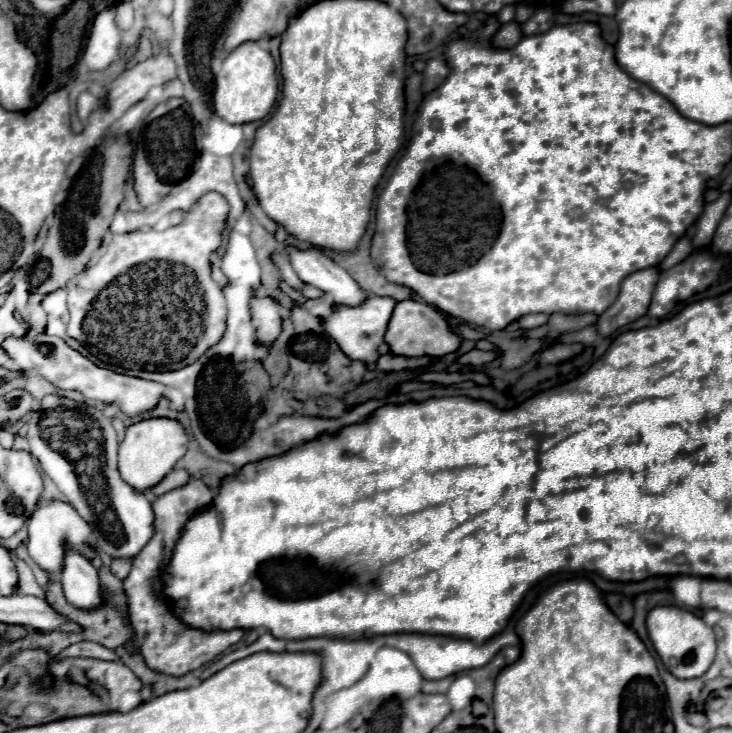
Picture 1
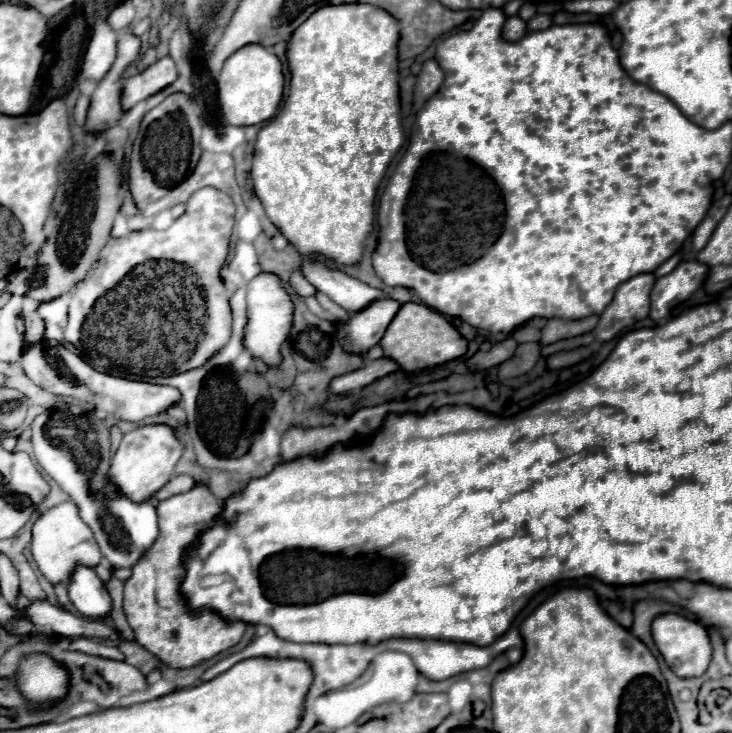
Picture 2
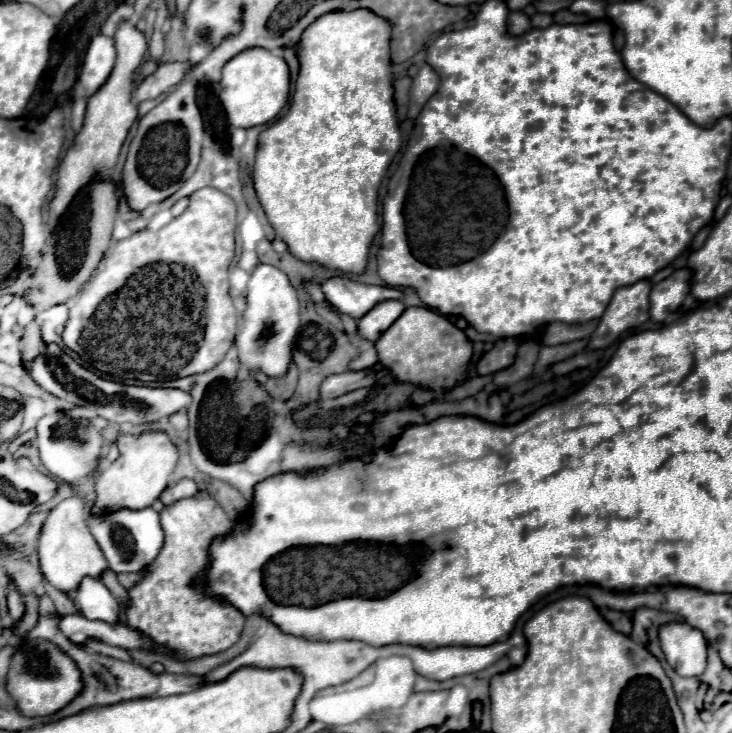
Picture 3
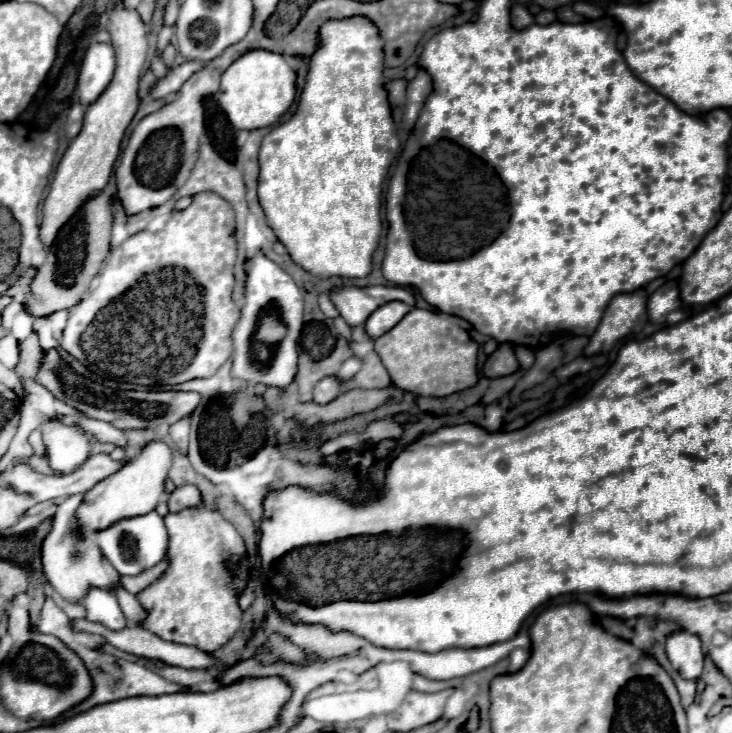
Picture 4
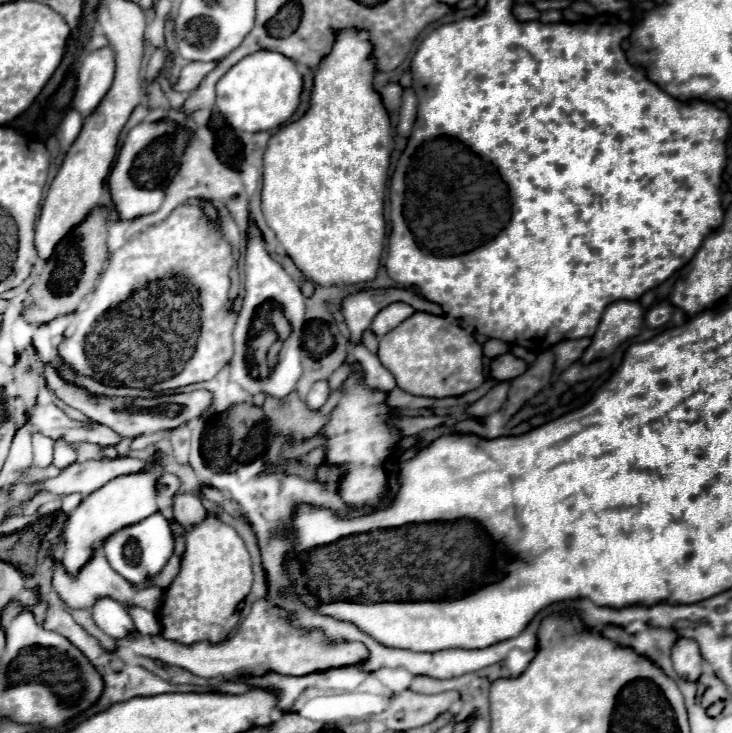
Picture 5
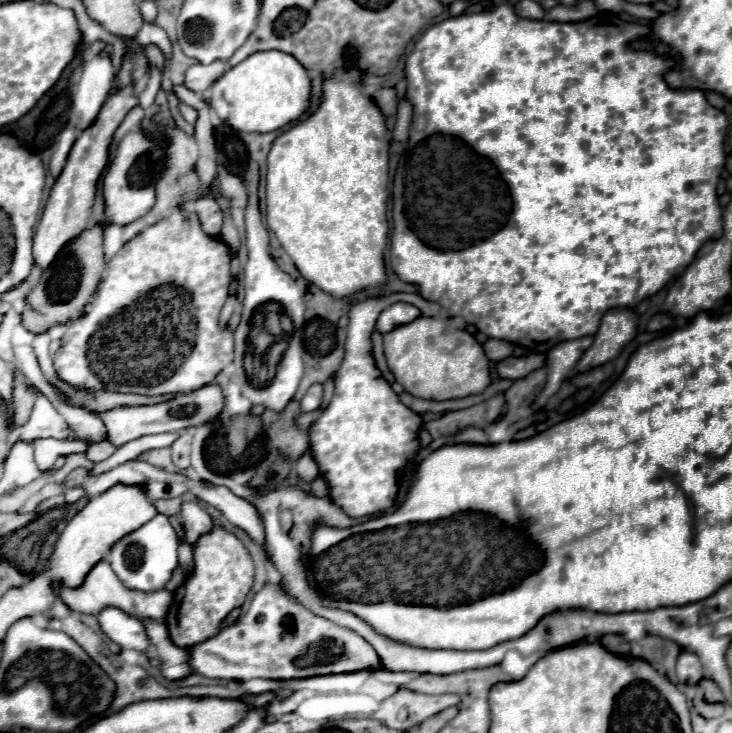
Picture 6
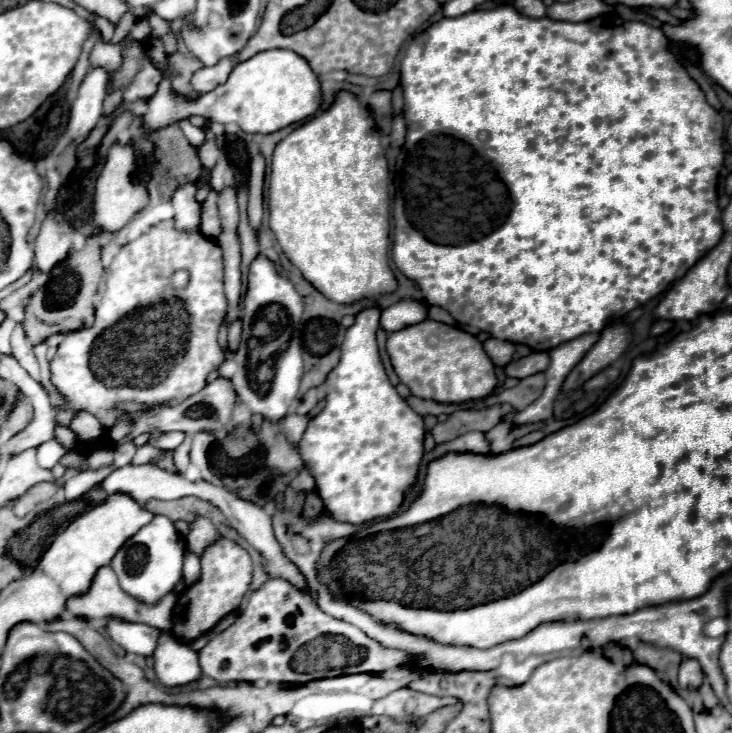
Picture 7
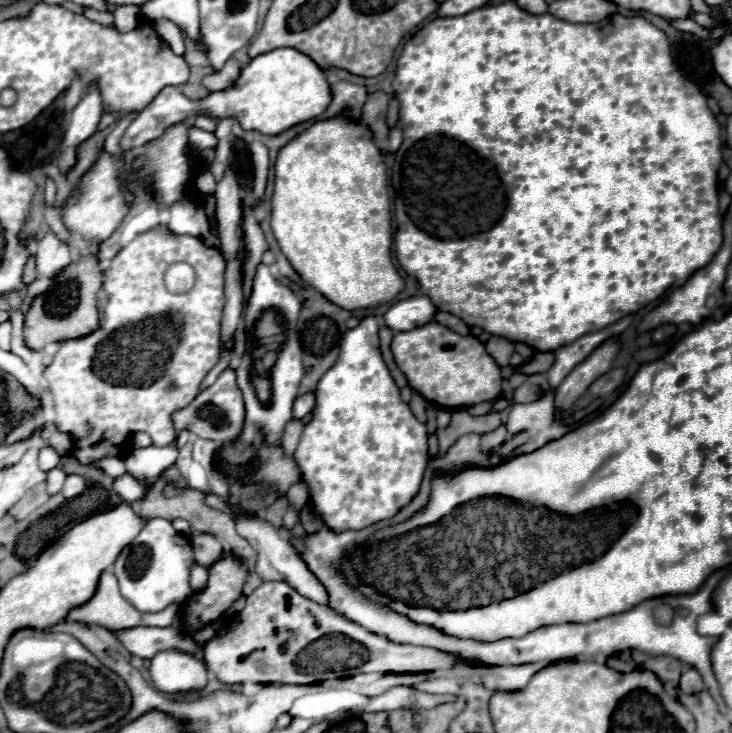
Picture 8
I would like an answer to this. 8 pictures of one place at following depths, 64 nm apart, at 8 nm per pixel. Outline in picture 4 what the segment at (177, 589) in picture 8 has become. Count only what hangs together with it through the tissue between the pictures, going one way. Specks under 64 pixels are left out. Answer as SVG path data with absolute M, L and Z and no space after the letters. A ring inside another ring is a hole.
M156 512L130 518L130 520L122 520L102 532L96 532L94 538L102 554L122 576L136 576L144 572L146 568L156 566L166 556L166 550L168 550L168 532L164 528L164 518Z

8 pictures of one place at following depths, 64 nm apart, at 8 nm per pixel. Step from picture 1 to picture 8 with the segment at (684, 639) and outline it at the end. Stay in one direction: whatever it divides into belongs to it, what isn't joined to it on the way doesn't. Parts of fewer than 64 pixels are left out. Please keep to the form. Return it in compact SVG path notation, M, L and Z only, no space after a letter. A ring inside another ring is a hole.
M688 668L680 678L680 690L684 694L698 694L704 690L704 682L694 668Z

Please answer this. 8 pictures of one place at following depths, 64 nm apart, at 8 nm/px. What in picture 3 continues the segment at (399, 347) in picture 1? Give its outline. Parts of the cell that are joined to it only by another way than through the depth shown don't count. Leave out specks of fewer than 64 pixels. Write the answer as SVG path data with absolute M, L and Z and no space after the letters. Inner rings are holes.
M420 306L406 308L404 314L376 342L378 358L384 368L404 384L414 384L424 390L444 392L466 382L466 370L472 356L472 342L442 314Z

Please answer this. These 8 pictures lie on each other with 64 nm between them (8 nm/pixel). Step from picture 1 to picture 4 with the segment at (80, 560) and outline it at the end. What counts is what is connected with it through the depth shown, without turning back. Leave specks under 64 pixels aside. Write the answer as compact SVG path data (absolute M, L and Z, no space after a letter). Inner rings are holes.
M92 588L88 596L82 600L82 606L88 610L88 620L104 624L108 630L118 632L120 628L128 626L128 620L116 604L116 596L108 590Z

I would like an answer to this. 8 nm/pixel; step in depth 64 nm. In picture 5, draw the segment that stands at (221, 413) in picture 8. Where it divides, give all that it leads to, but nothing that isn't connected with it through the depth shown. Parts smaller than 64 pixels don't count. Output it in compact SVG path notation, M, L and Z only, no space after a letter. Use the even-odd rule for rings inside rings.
M44 368L46 386L54 390L54 394L68 406L84 412L88 418L112 428L120 438L136 438L146 432L160 432L160 430L174 430L190 420L200 418L212 404L212 392L208 390L194 390L190 394L170 394L158 398L92 398L84 388L68 386L54 368Z

